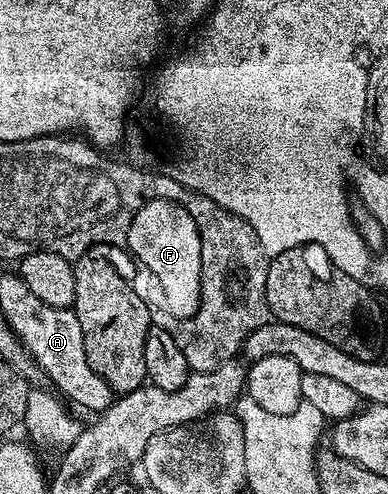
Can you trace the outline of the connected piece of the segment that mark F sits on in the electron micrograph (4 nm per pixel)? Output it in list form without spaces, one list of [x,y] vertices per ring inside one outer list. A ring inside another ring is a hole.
[[[148,198],[130,223],[126,248],[155,277],[162,293],[162,306],[177,318],[191,318],[200,305],[205,258],[199,228],[190,213],[175,200]]]

